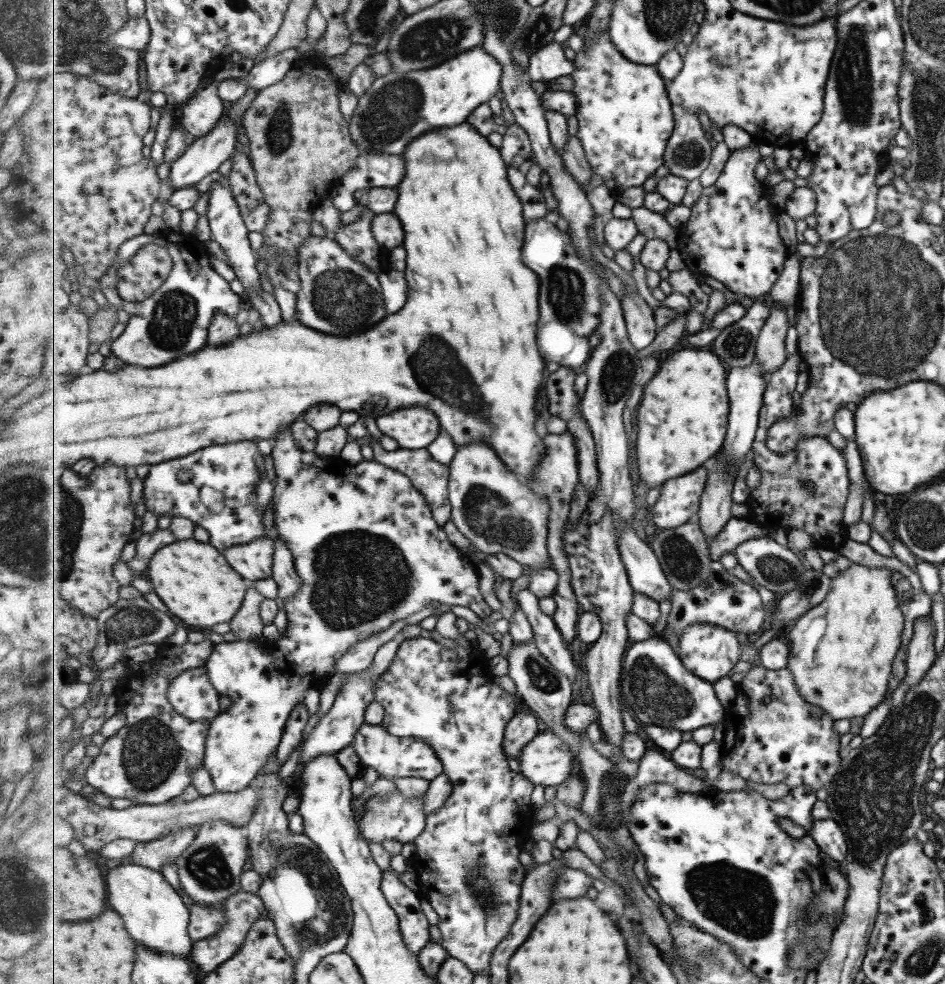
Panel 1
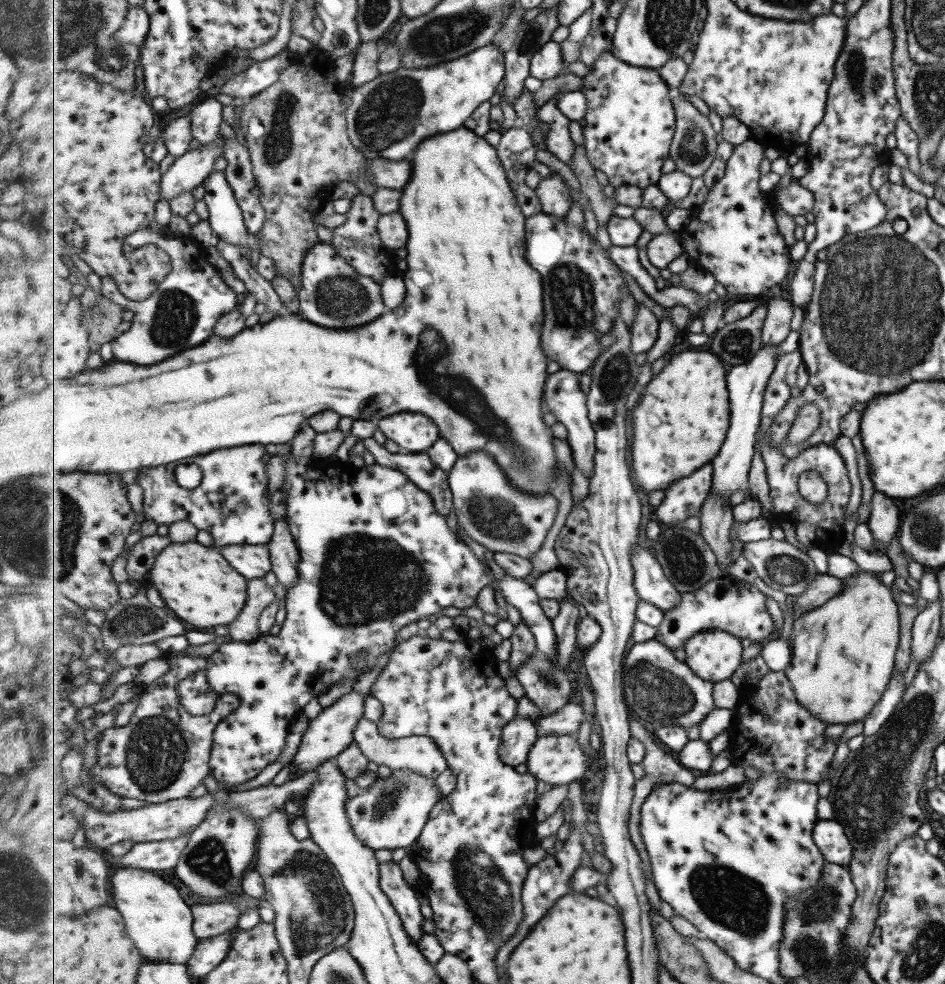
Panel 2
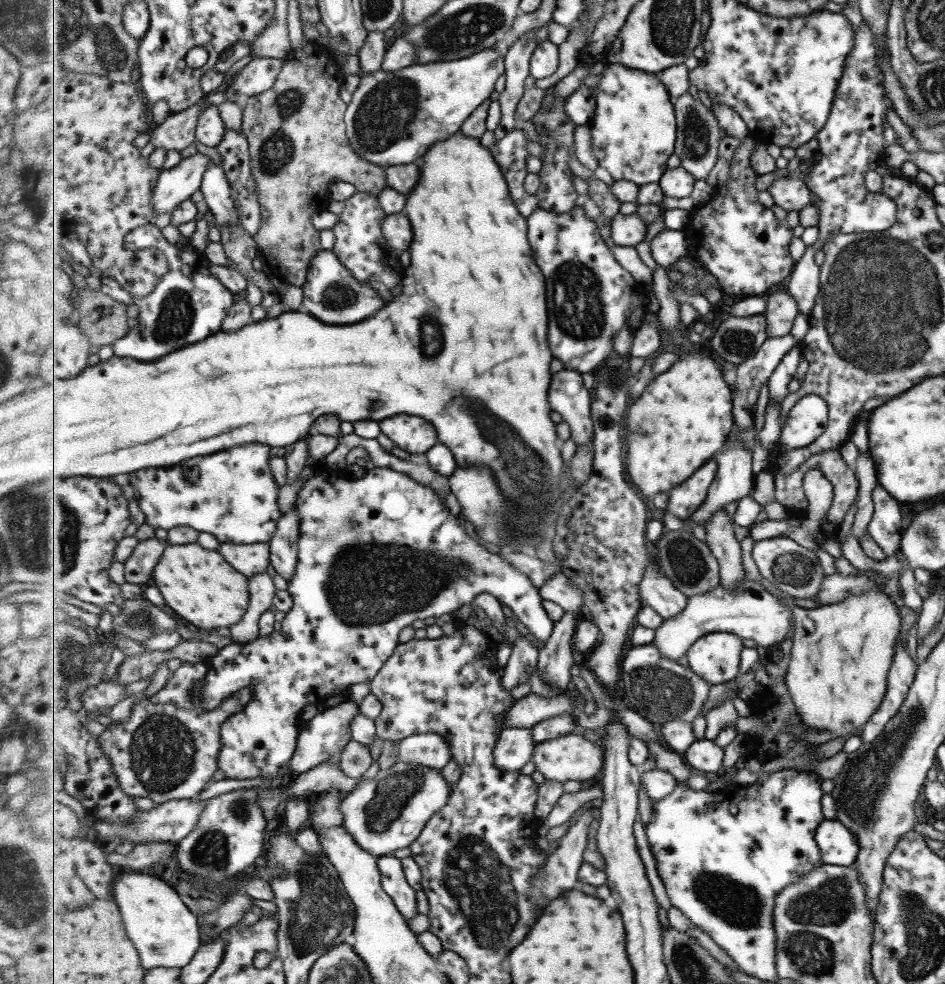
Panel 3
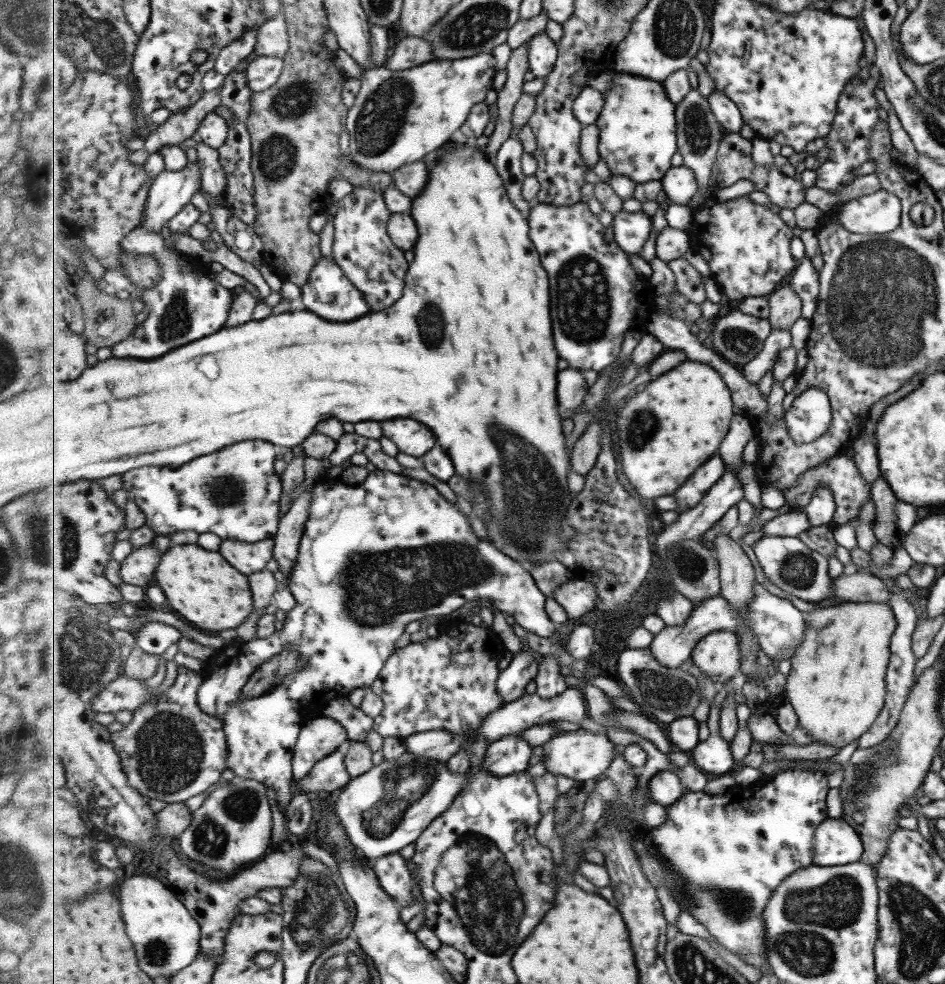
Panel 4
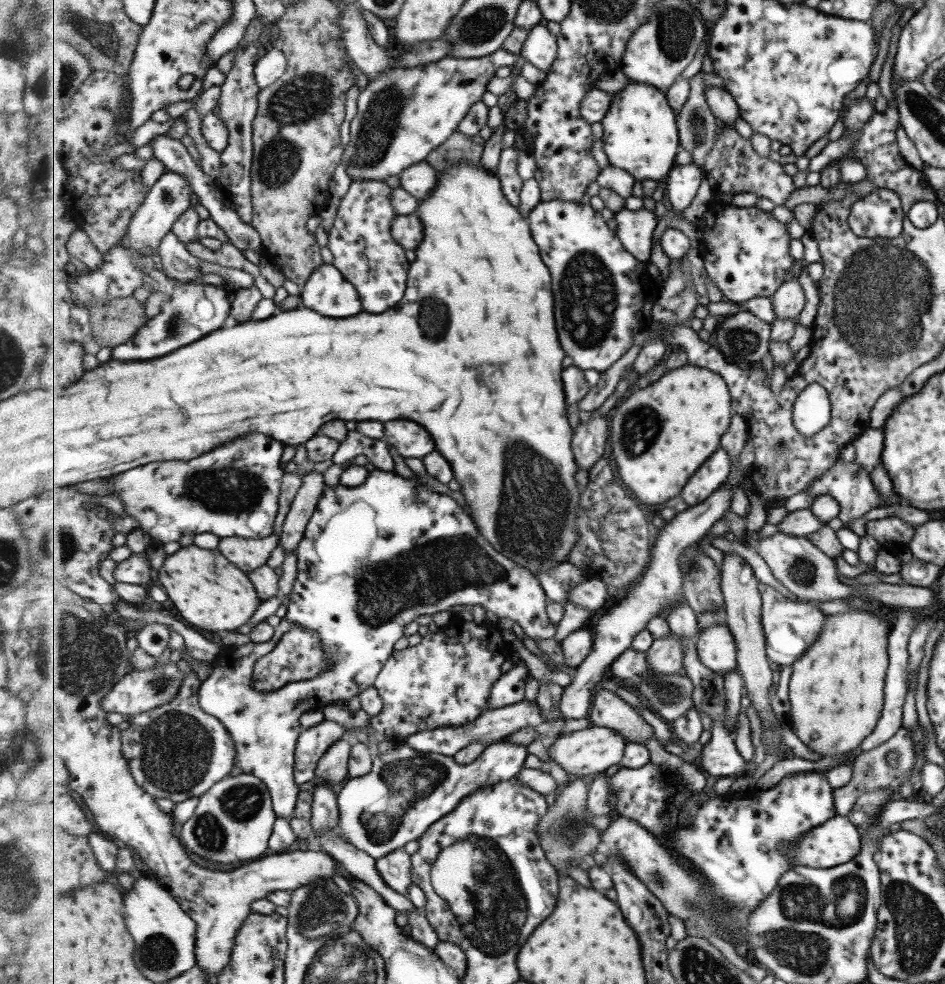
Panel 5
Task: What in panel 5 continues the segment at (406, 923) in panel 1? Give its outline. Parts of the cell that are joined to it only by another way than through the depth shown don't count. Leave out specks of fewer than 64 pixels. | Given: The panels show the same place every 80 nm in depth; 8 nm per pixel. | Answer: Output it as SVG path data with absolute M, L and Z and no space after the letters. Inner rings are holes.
M397 849L391 854L376 859L376 867L383 880L397 892L407 896L411 884L414 884L412 873L412 855L404 849Z

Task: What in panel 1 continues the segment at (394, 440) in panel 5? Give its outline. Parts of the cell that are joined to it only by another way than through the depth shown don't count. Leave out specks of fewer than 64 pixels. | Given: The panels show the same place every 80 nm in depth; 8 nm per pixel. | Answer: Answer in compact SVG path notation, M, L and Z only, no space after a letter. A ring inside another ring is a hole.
M399 408L381 416L379 428L397 440L400 448L428 448L442 432L439 417L429 408Z

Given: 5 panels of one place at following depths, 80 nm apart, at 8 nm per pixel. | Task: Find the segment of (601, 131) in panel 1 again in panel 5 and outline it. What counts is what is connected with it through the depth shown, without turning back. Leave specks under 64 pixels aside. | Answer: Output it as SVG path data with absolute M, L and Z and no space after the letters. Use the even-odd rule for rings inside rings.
M631 81L622 90L613 94L613 104L603 126L604 152L614 168L627 170L636 181L662 181L674 170L677 152L681 150L678 116L671 108L664 91L649 84Z

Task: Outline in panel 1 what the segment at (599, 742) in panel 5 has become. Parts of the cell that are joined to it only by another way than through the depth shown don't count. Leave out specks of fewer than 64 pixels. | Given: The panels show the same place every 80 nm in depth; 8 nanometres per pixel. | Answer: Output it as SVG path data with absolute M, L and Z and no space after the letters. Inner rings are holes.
M539 733L520 750L520 772L533 784L559 786L569 776L580 775L577 752L556 733Z

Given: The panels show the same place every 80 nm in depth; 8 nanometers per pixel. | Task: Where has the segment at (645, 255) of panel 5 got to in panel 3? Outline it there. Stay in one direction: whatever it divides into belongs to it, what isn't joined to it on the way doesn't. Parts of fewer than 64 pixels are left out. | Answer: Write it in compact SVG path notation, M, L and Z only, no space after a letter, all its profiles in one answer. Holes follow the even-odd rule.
M638 213L616 214L611 220L611 237L617 246L637 246L645 240L648 224Z

